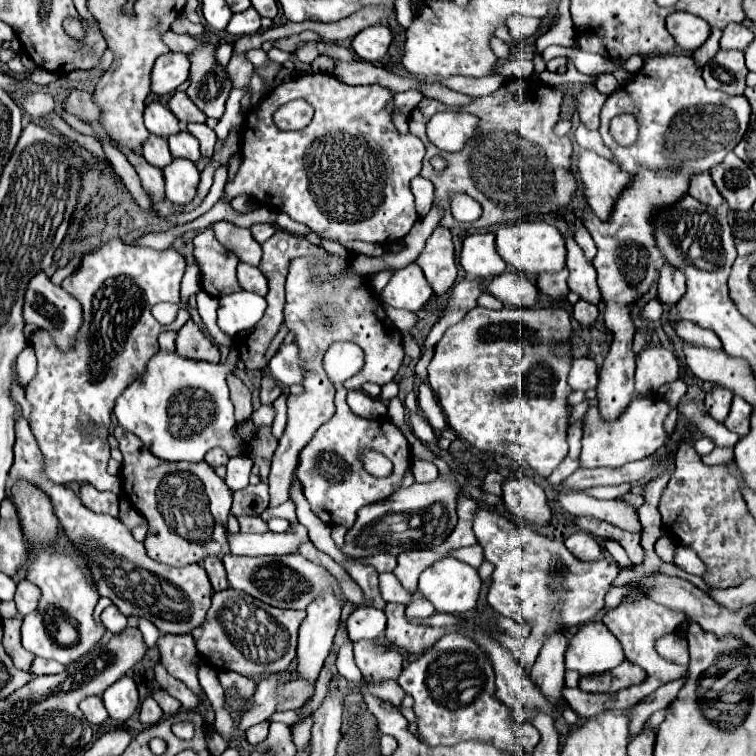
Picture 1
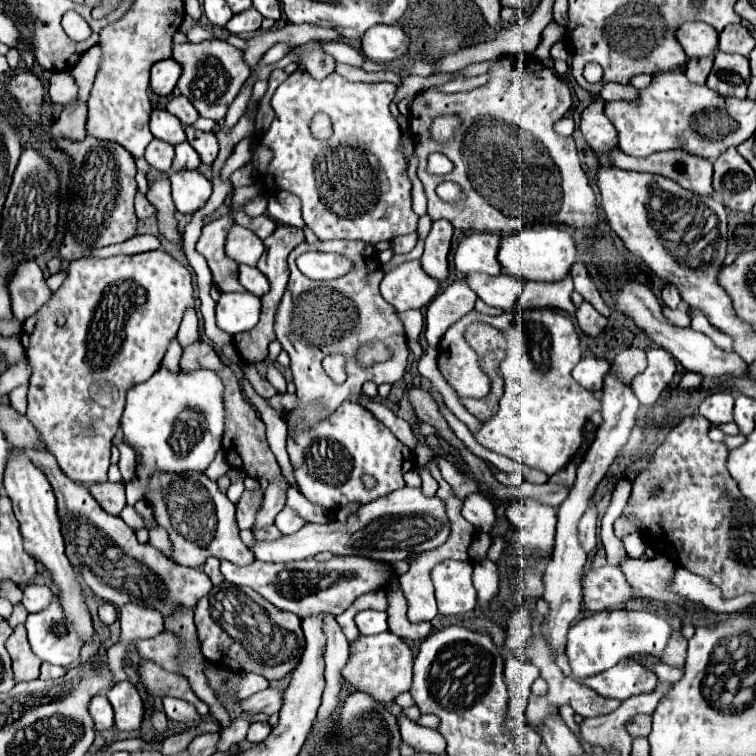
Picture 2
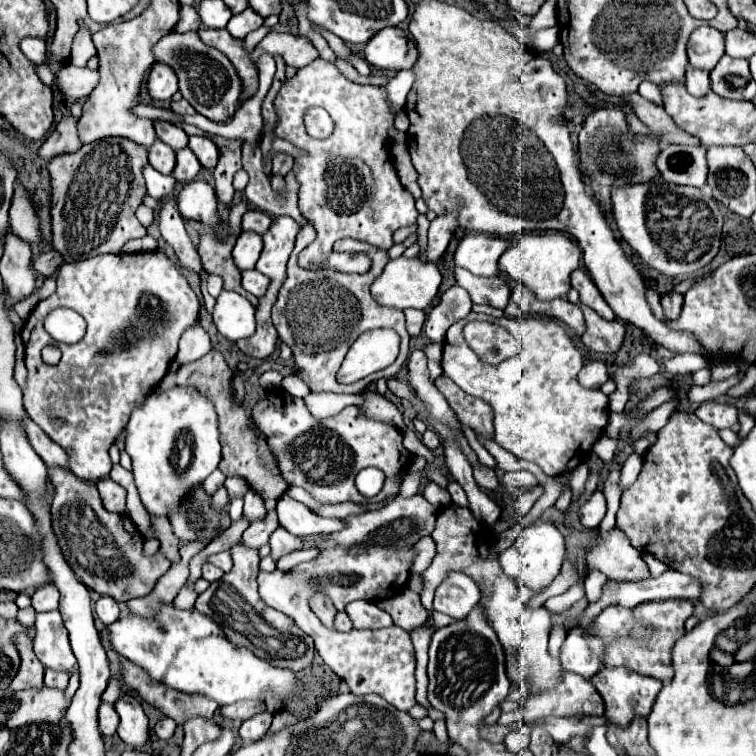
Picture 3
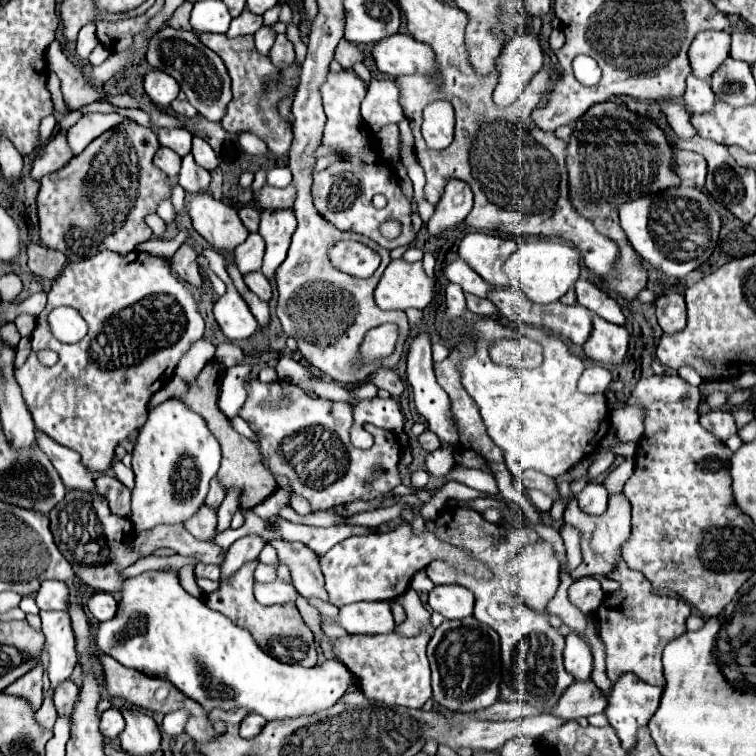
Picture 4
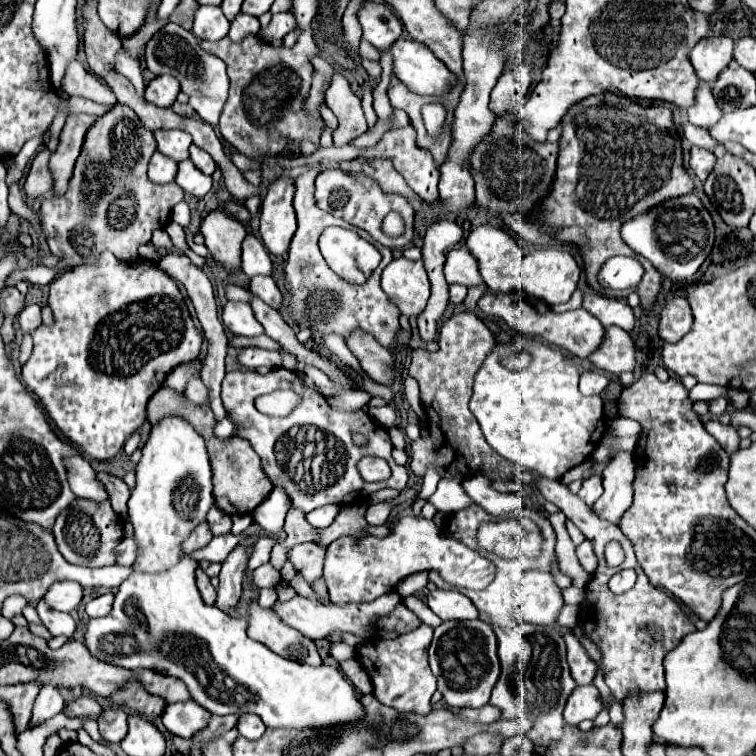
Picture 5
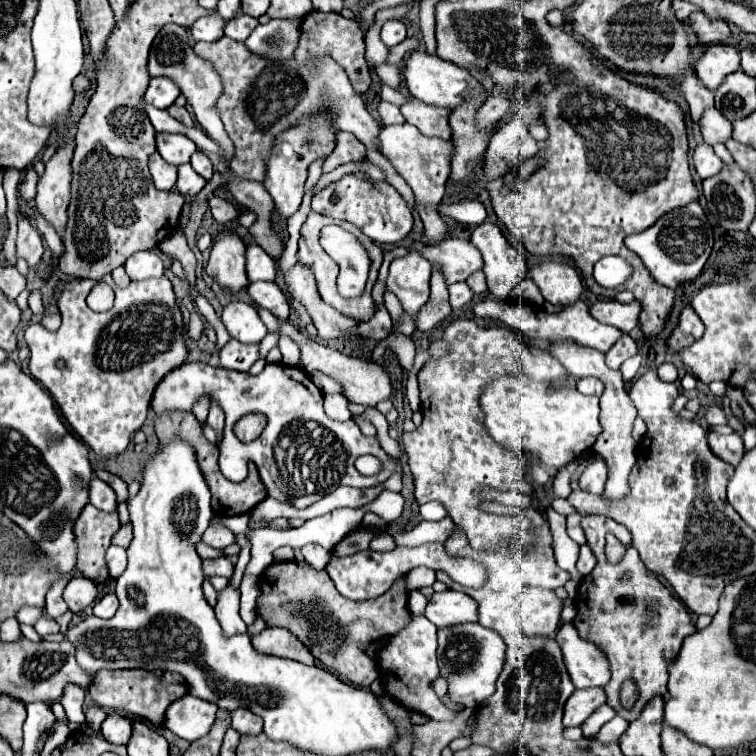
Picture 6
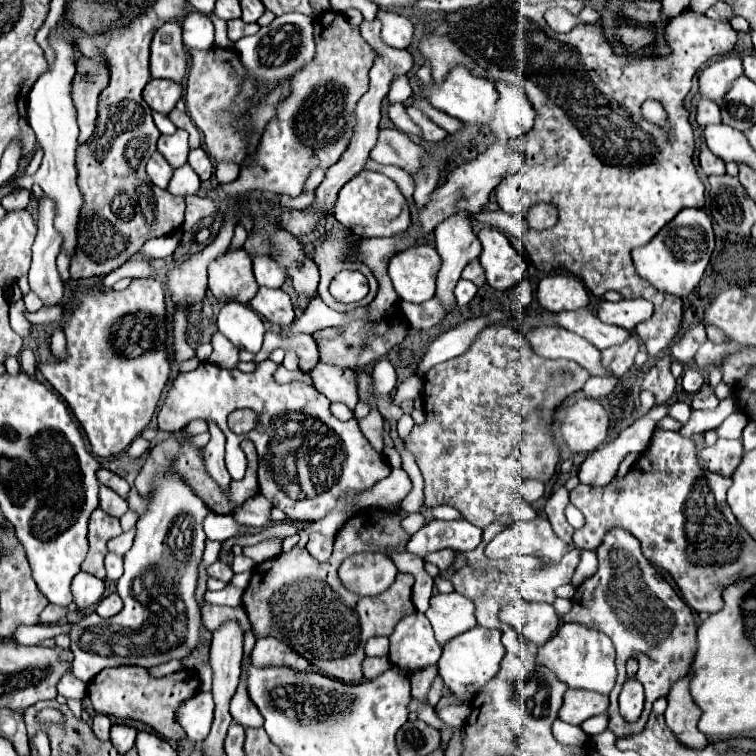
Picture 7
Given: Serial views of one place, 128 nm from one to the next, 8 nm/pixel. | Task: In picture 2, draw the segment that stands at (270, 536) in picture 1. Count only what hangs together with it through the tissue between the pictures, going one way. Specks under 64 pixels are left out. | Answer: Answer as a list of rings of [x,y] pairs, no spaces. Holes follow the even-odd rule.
[[[402,488],[380,500],[364,504],[360,512],[346,518],[346,522],[332,520],[328,524],[308,524],[292,536],[282,536],[274,542],[258,542],[252,552],[262,562],[290,562],[304,560],[318,552],[332,552],[342,556],[366,556],[386,562],[406,560],[412,552],[432,550],[448,538],[448,518],[444,502],[434,496],[426,498],[420,488]]]

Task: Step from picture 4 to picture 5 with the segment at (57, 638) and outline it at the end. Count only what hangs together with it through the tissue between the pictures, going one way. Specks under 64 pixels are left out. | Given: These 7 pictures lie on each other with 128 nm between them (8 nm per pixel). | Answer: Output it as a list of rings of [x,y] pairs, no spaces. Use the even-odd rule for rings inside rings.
[[[44,600],[38,602],[36,610],[38,610],[42,622],[46,624],[46,628],[52,632],[52,636],[64,634],[64,636],[72,638],[72,634],[76,630],[76,622],[74,622],[74,618],[70,614],[64,614],[64,612],[58,612],[58,610],[50,608]],[[42,686],[40,694],[36,698],[36,704],[32,708],[32,720],[30,720],[28,728],[34,728],[34,726],[50,720],[58,712],[62,712],[62,708],[64,708],[64,698],[62,698],[60,690],[56,686]]]

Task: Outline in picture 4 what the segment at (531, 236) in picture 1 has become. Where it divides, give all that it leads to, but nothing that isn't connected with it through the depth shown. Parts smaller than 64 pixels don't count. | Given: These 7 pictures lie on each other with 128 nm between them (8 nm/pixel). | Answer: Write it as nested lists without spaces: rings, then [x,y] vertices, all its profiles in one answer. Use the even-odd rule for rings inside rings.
[[[528,238],[518,246],[512,258],[504,264],[504,272],[510,276],[512,286],[520,288],[532,302],[550,304],[558,302],[578,280],[580,252],[570,244],[546,238]]]

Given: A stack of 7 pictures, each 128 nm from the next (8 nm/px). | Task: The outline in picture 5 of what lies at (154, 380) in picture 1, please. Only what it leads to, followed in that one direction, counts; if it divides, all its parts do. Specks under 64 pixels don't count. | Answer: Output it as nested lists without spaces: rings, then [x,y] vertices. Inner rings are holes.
[[[166,416],[158,426],[152,428],[150,438],[142,448],[142,458],[136,466],[136,488],[132,490],[132,496],[128,500],[128,520],[134,526],[134,538],[138,546],[132,574],[118,586],[110,614],[104,618],[90,618],[84,632],[86,648],[98,660],[120,668],[150,668],[184,680],[190,696],[212,714],[240,716],[244,712],[252,712],[258,714],[266,728],[272,730],[320,730],[360,722],[364,718],[364,706],[360,704],[360,698],[356,696],[352,684],[336,666],[322,664],[314,668],[286,660],[268,650],[264,644],[250,640],[246,634],[246,620],[230,618],[216,606],[204,604],[196,588],[198,562],[190,554],[182,552],[182,542],[192,534],[196,526],[206,522],[206,514],[212,504],[212,470],[204,438],[186,420],[178,416]]]

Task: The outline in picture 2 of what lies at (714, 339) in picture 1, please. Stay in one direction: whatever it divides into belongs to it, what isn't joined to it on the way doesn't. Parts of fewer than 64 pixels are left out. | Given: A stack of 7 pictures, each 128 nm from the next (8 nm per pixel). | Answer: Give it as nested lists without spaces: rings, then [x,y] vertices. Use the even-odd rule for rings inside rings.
[[[662,306],[662,314],[674,324],[674,326],[690,326],[690,318],[686,314],[686,310],[682,308],[676,308],[676,310],[670,310],[666,306]]]

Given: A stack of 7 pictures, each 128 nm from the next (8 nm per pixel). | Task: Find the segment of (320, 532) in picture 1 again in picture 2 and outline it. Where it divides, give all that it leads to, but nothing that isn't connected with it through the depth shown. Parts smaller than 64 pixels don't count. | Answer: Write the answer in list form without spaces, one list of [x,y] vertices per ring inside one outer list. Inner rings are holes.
[[[246,376],[242,378],[242,390],[244,390],[244,396],[258,408],[260,418],[262,418],[264,424],[266,424],[268,444],[270,444],[272,452],[274,452],[276,458],[278,458],[278,464],[280,464],[280,468],[282,468],[282,474],[288,478],[288,484],[290,484],[290,486],[296,486],[296,480],[294,480],[294,476],[292,476],[292,464],[290,464],[288,452],[286,452],[286,434],[288,434],[288,428],[286,428],[286,422],[284,422],[282,414],[278,414],[274,408],[270,408],[268,402],[254,392],[254,388],[252,388],[250,382],[246,380]]]

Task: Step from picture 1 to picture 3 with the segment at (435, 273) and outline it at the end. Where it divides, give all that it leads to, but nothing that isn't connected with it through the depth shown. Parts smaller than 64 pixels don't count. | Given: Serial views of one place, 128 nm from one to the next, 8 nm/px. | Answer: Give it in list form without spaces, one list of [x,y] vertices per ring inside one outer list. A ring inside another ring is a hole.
[[[456,210],[448,212],[444,216],[436,216],[432,220],[432,224],[428,228],[428,260],[430,262],[436,262],[444,254],[456,228],[458,228]]]

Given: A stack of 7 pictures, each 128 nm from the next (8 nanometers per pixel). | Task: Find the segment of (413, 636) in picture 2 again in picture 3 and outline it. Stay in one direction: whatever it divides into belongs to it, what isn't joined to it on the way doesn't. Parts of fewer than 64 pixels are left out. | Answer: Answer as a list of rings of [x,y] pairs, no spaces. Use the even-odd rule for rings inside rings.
[[[408,588],[402,594],[380,600],[376,604],[392,616],[396,626],[400,626],[404,630],[412,630],[416,626],[422,626],[428,620],[428,612],[420,604],[420,596]]]

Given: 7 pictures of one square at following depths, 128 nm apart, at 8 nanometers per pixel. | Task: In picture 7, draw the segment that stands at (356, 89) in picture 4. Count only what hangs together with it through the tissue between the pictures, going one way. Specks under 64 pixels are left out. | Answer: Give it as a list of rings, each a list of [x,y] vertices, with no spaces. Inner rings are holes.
[[[372,170],[360,172],[358,176],[354,176],[350,182],[342,186],[338,194],[338,202],[334,206],[334,216],[344,228],[348,228],[358,238],[394,236],[410,226],[410,208],[396,182]]]

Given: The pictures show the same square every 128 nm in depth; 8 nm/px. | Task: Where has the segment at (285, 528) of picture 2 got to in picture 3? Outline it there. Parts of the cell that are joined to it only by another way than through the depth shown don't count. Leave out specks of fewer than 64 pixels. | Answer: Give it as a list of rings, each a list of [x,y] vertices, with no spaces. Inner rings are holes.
[[[288,494],[278,498],[276,506],[280,524],[296,534],[296,536],[308,536],[308,534],[328,534],[328,532],[338,532],[344,528],[342,518],[322,518],[310,512],[302,502],[292,500]]]

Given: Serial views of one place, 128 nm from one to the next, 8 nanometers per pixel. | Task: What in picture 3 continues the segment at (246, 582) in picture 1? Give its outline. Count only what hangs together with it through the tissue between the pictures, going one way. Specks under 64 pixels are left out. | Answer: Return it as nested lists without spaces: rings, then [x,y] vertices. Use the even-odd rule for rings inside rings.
[[[368,546],[368,548],[326,548],[322,550],[314,560],[302,562],[294,566],[290,572],[260,572],[258,574],[258,586],[260,586],[260,598],[274,610],[280,610],[300,620],[300,628],[316,640],[316,634],[312,634],[312,610],[308,606],[308,598],[314,592],[322,592],[332,598],[334,606],[338,610],[346,608],[348,602],[354,600],[384,600],[388,596],[400,594],[406,588],[406,582],[410,578],[410,568],[414,562],[416,550],[414,546],[406,548],[380,548],[380,546]],[[228,550],[208,556],[208,560],[206,560],[206,562],[210,562],[210,564],[214,564],[214,566],[222,568],[224,572],[230,572],[230,568],[232,568],[232,560],[230,560],[230,552],[228,552]]]

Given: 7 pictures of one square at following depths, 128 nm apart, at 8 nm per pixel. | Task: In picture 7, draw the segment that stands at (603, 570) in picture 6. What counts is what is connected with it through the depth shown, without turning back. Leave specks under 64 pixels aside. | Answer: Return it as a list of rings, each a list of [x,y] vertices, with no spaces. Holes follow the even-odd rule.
[[[614,528],[604,536],[596,554],[598,572],[578,586],[576,596],[572,598],[572,610],[564,614],[562,620],[604,632],[614,642],[618,682],[610,694],[608,728],[616,734],[616,738],[626,738],[644,730],[654,700],[660,696],[668,696],[670,686],[690,670],[696,652],[696,624],[688,604],[674,592],[674,588],[662,578],[662,574],[650,564],[650,560],[642,556],[640,542],[632,538],[630,532]],[[628,658],[638,660],[640,670],[634,678],[642,682],[646,690],[644,712],[634,724],[626,722],[616,706],[618,694],[628,680],[624,674],[624,664]]]

